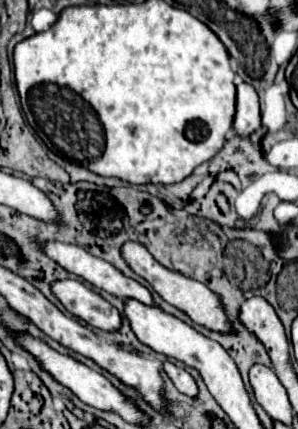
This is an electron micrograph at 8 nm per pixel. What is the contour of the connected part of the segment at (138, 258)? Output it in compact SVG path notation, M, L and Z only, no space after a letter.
M122 243L120 253L122 253L122 259L130 265L130 269L132 269L136 275L140 275L142 279L146 279L146 281L152 285L152 289L154 289L166 303L170 303L170 305L178 307L180 311L184 311L194 323L200 323L200 325L204 325L206 329L214 329L214 331L230 331L230 329L232 329L230 323L228 323L228 319L226 319L226 315L224 315L224 309L222 309L222 305L220 305L218 295L214 295L204 283L194 281L194 279L190 279L190 277L184 277L182 273L176 273L176 271L172 271L172 269L166 269L164 265L160 265L160 263L152 257L152 253L150 253L142 243Z

